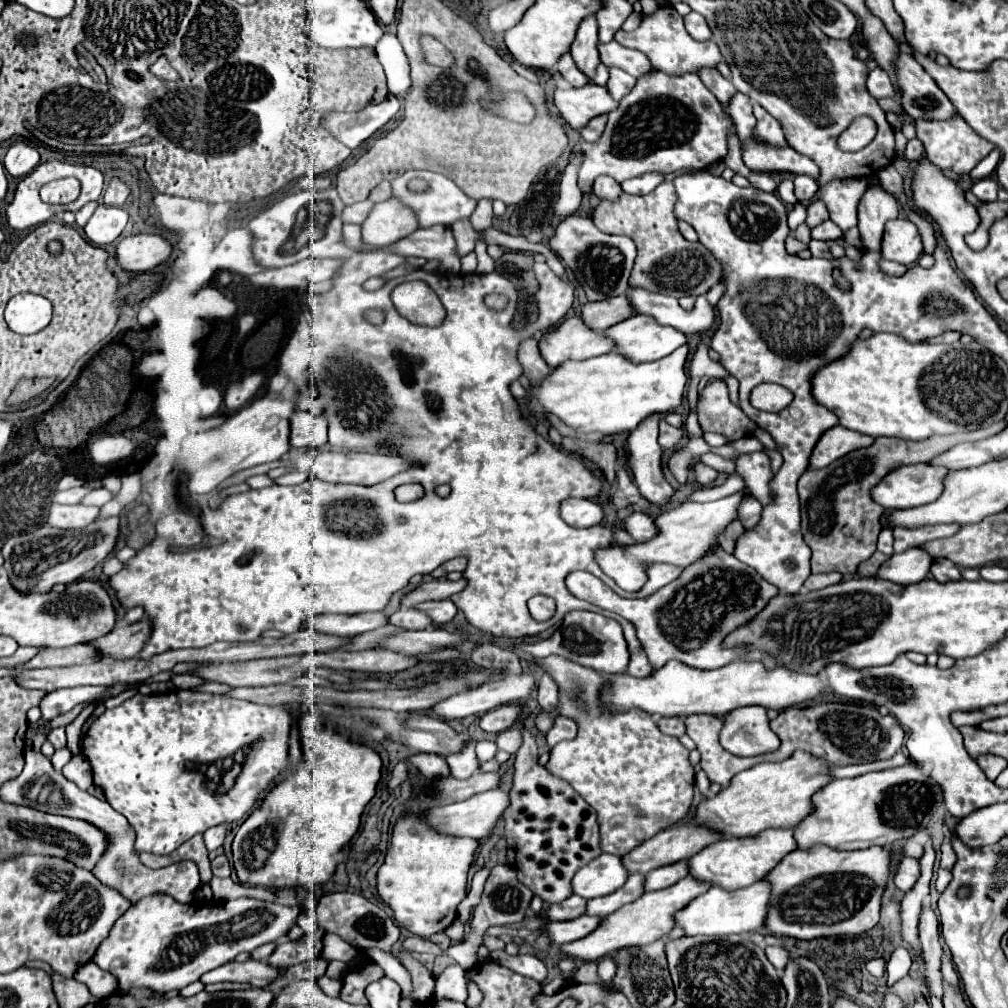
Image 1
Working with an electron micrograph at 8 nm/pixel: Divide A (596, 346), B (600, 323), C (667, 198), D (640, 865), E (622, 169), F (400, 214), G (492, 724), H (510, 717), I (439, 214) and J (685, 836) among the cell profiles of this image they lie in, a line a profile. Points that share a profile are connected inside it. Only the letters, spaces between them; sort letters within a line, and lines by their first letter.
A
B
C
D J
E
F
G H
I

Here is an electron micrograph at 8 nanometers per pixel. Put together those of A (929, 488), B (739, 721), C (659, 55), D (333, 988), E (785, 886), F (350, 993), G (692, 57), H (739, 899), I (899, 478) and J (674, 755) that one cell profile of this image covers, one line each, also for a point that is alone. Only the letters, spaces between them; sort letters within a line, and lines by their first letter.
A I
B
C G
D
E
F
H
J

